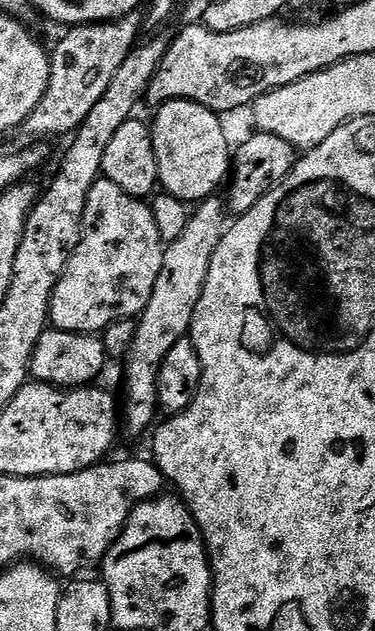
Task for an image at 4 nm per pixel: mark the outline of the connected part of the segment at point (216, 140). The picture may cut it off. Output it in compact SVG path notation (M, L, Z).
M165 102L159 107L156 119L151 119L152 143L156 153L156 163L160 173L159 185L175 198L181 198L189 204L199 204L217 193L216 189L230 174L230 146L224 135L224 126L220 123L221 115L215 110L207 110L197 102Z

